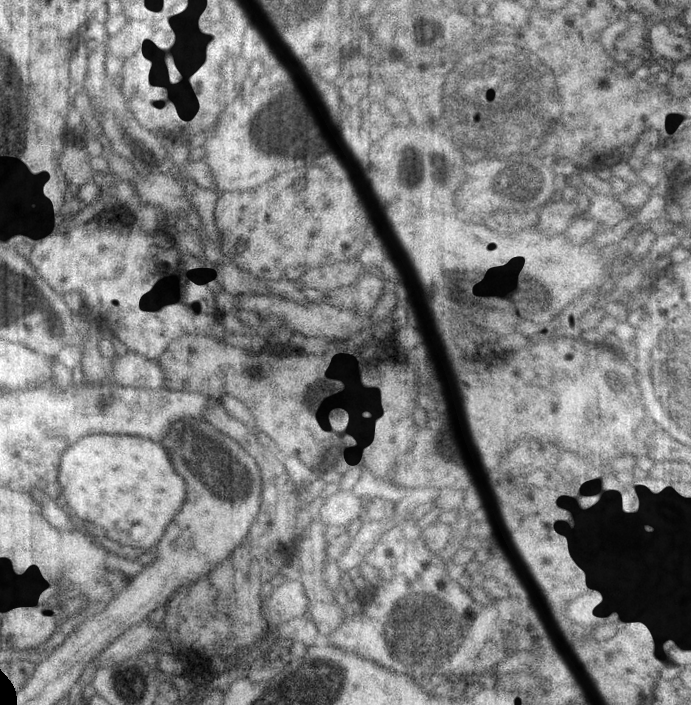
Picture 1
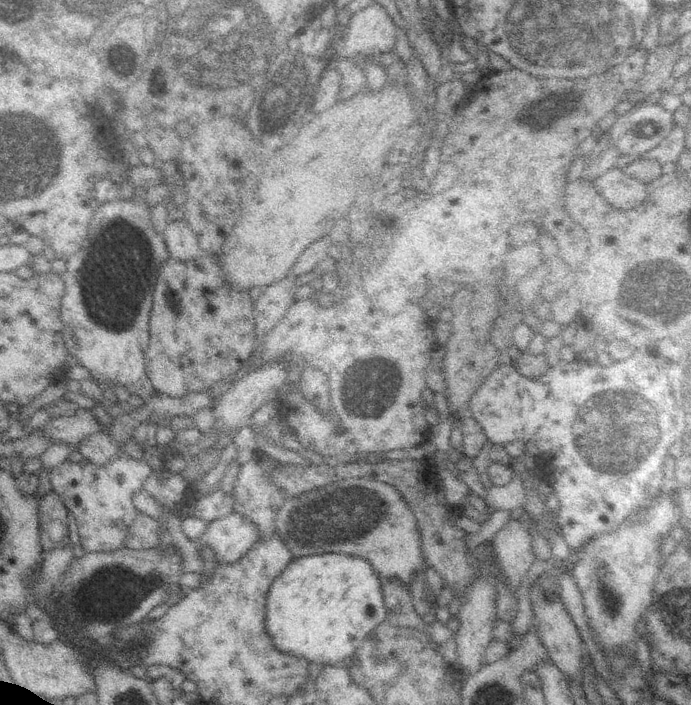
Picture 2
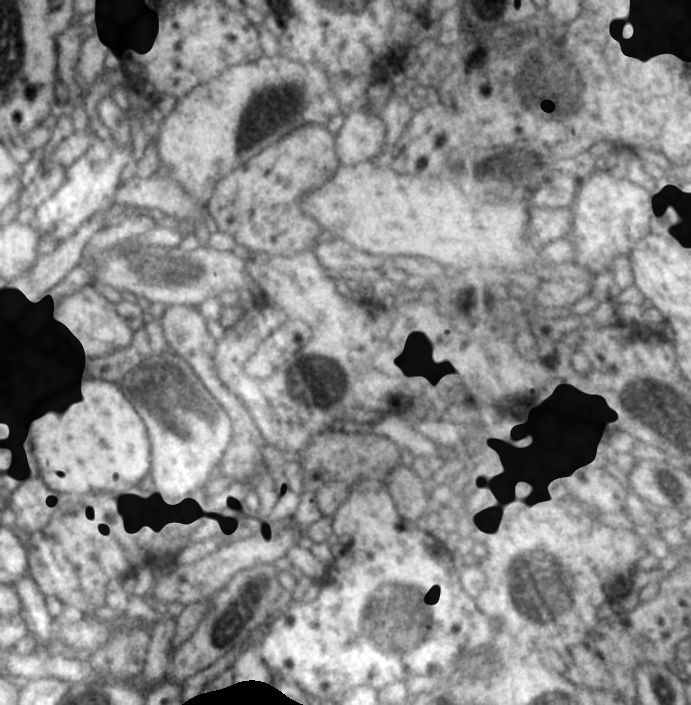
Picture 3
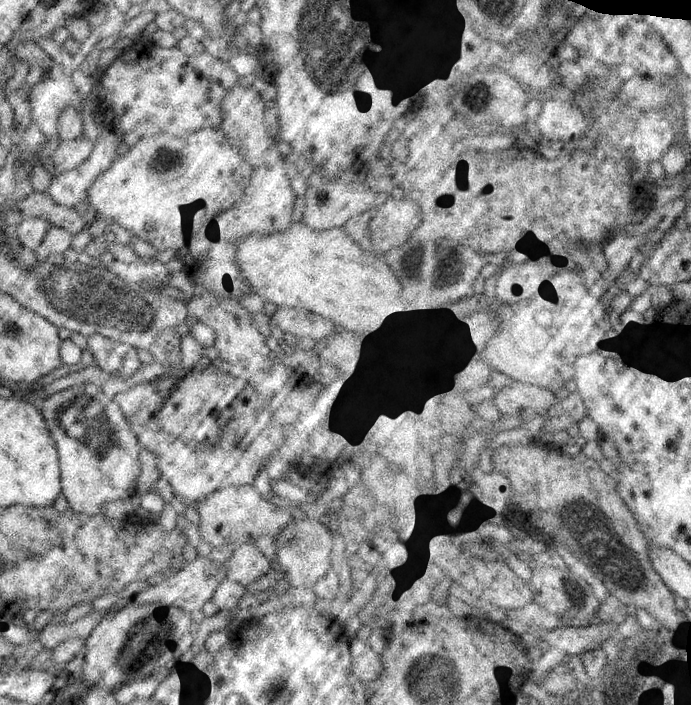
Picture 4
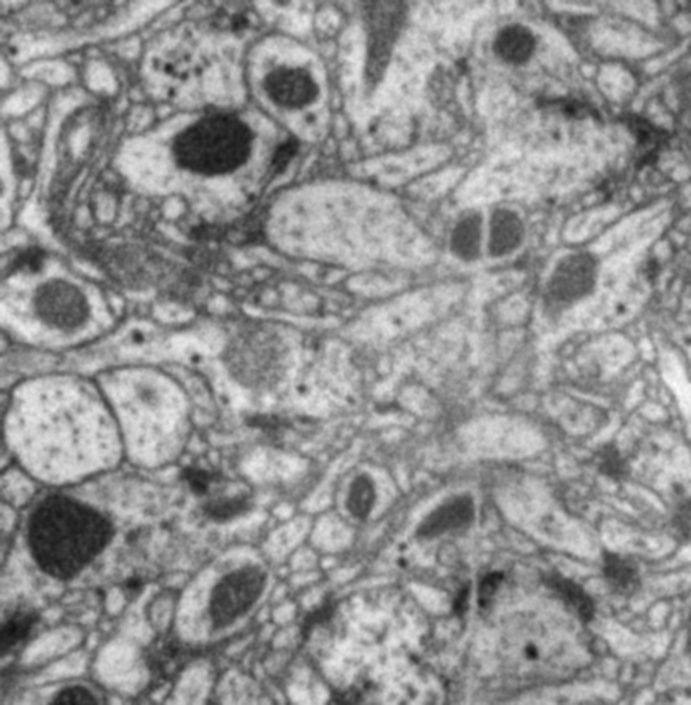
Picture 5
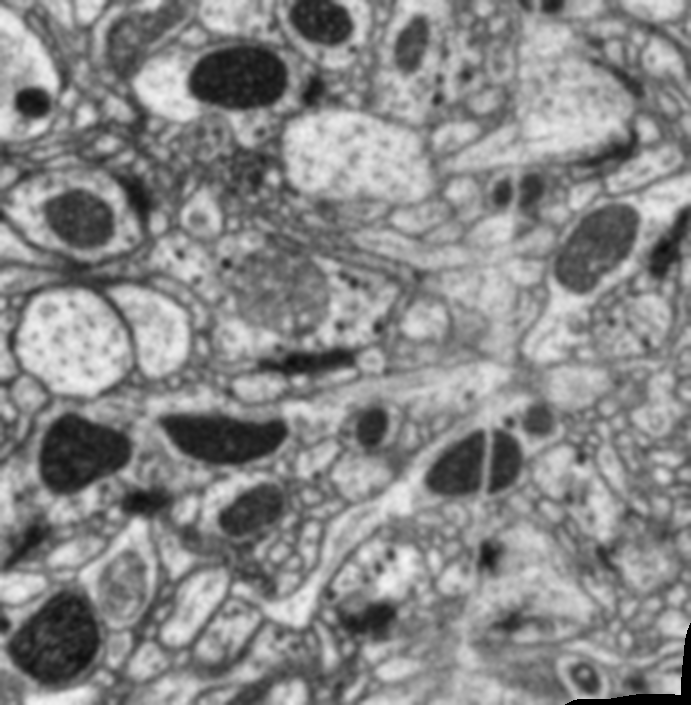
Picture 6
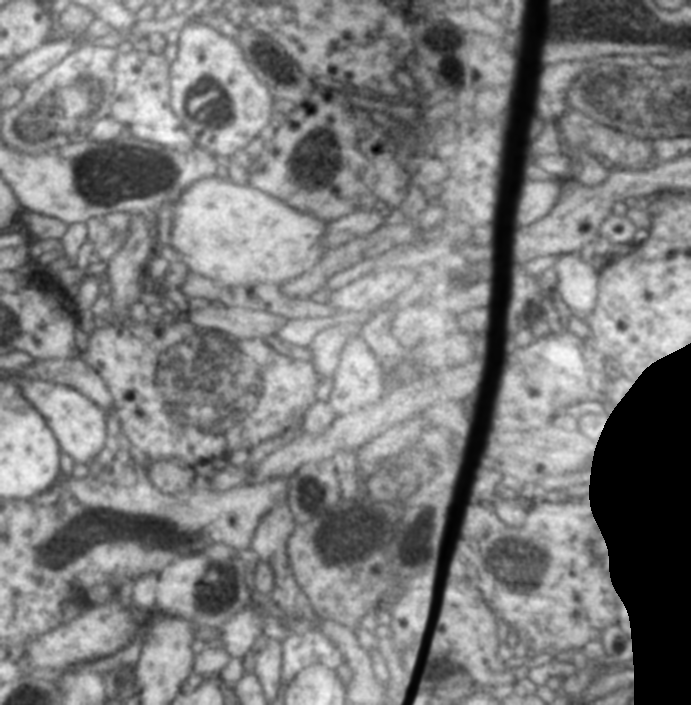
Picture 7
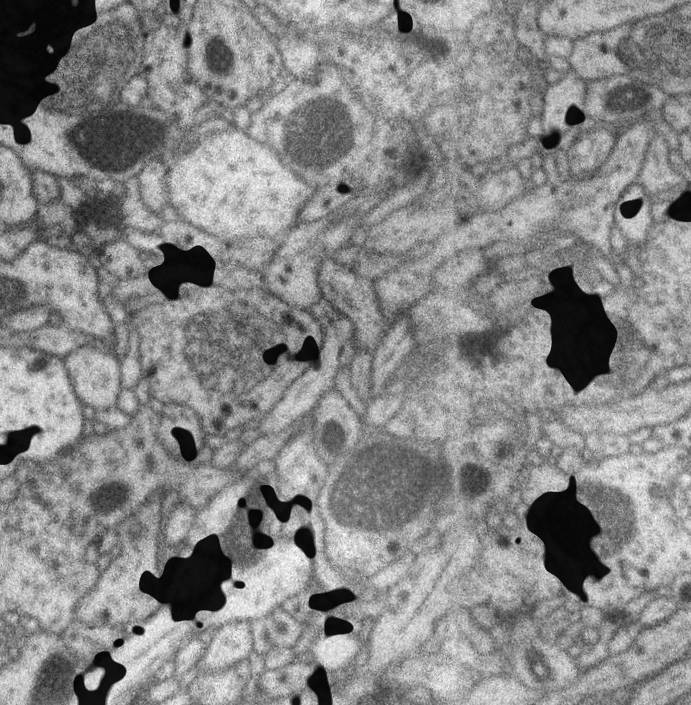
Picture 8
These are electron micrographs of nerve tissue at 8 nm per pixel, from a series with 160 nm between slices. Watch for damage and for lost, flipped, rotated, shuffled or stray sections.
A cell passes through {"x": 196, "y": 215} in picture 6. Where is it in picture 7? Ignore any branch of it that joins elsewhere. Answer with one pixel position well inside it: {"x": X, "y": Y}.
{"x": 123, "y": 275}

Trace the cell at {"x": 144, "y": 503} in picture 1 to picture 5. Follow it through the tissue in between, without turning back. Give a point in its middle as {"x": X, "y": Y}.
{"x": 59, "y": 429}

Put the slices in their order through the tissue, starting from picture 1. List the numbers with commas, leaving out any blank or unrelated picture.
1, 2, 3, 4, 5, 6, 7, 8

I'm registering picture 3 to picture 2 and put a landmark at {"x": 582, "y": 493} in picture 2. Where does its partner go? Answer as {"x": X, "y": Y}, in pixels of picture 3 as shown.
{"x": 325, "y": 618}

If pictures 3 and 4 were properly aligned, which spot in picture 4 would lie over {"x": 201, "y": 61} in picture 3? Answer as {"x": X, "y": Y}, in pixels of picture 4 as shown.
{"x": 182, "y": 107}

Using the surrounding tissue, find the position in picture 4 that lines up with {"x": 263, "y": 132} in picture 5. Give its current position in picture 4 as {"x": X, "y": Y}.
{"x": 211, "y": 163}

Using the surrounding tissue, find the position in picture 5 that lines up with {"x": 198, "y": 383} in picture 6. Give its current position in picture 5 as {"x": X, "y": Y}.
{"x": 183, "y": 456}

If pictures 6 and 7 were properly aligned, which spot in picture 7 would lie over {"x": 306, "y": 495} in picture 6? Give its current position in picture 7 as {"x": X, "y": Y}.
{"x": 256, "y": 586}

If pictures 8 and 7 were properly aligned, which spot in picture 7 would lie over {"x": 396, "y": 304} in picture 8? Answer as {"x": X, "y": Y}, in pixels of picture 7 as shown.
{"x": 379, "y": 350}

